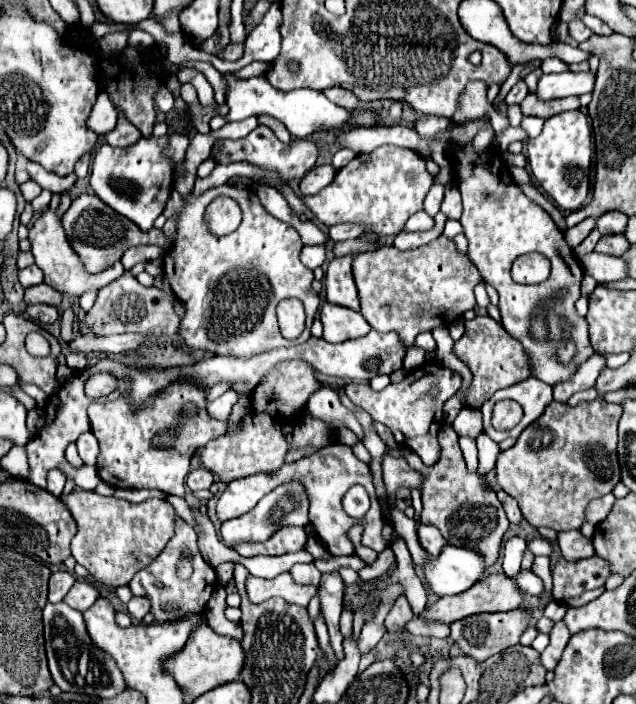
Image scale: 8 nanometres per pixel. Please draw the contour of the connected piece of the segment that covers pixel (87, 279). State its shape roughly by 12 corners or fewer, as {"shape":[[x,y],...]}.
{"shape":[[60,196],[34,218],[28,240],[44,282],[82,296],[110,284],[122,262],[88,274],[68,244]]}

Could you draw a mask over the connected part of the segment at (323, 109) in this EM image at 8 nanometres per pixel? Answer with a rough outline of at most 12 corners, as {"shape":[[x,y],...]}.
{"shape":[[264,76],[226,80],[228,120],[268,114],[292,136],[376,126],[322,92],[276,90]]}

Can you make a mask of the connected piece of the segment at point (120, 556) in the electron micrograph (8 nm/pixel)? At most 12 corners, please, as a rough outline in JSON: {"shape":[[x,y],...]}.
{"shape":[[66,498],[72,556],[126,586],[174,536],[168,500]]}

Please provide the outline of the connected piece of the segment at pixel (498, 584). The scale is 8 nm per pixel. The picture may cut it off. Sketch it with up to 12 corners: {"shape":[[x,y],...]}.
{"shape":[[488,574],[460,596],[438,598],[422,618],[452,624],[520,608],[514,578]]}

